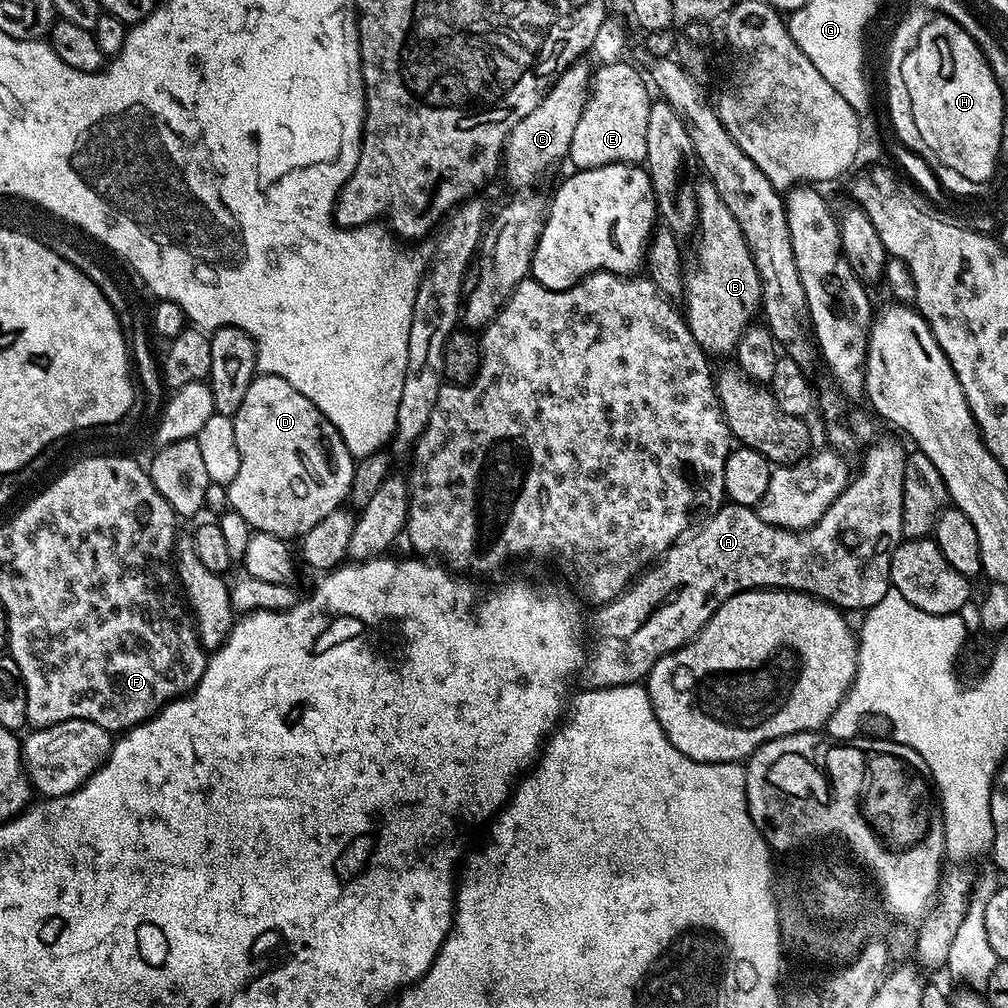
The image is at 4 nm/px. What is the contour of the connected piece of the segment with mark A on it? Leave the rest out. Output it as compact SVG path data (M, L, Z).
M880 438L868 445L862 456L864 466L860 473L857 476L855 473L854 479L838 494L837 500L822 514L820 521L800 531L768 525L755 507L725 503L695 531L673 544L662 559L653 563L635 583L625 588L617 600L611 600L599 609L600 629L596 637L590 640L586 652L582 669L583 687L591 690L641 683L654 662L689 644L703 630L705 622L739 592L750 592L757 588L806 592L827 600L841 610L867 610L882 602L892 588L890 566L894 550L904 538L902 514L907 455L907 449L904 450L896 440Z

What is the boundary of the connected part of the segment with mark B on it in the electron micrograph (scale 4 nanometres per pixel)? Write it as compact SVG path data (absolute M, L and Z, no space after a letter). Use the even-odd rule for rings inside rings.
M701 179L700 185L695 185L696 205L698 206L698 218L696 219L696 265L687 269L684 277L684 294L682 297L683 307L686 309L688 328L694 334L698 346L709 357L724 356L735 353L742 334L757 319L761 311L760 295L760 271L754 266L752 255L748 249L748 243L744 237L742 226L730 214L730 206L722 202L718 190L712 185L711 180Z

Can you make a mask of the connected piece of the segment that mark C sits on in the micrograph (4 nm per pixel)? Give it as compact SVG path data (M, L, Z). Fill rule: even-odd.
M584 62L571 64L554 82L554 86L522 118L508 131L508 141L502 149L502 176L516 187L516 190L528 190L531 184L536 184L548 172L551 164L556 164L567 157L570 142L574 138L574 126L578 126L578 118L582 118L582 110L588 101L590 85L594 72L587 68Z

